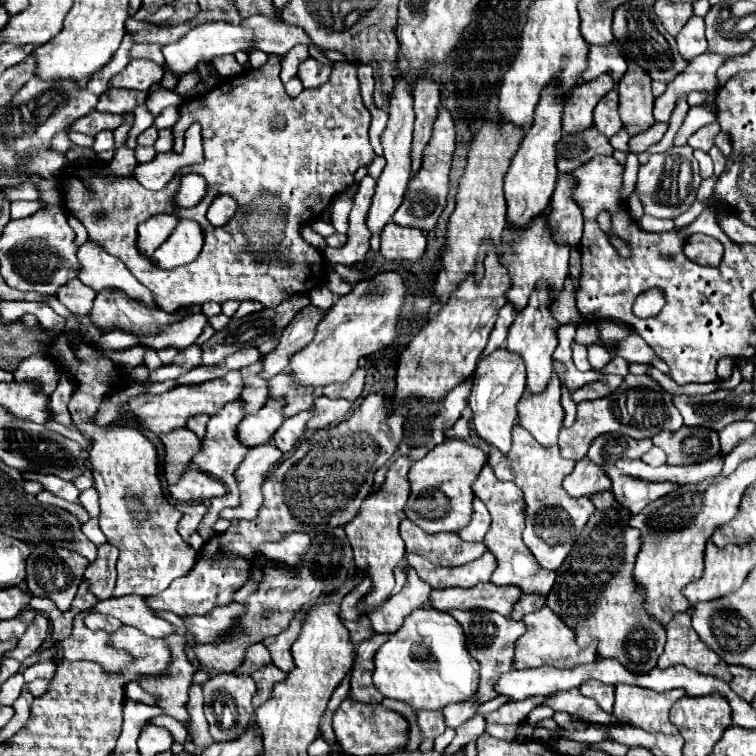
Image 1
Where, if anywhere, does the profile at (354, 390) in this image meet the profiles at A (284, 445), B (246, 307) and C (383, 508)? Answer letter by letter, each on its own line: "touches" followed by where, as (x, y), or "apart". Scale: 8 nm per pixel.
A: apart
B: apart
C: apart

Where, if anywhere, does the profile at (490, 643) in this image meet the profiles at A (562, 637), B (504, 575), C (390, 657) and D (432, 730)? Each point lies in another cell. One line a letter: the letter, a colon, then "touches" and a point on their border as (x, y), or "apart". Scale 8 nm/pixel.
A: touches (516, 641)
B: apart
C: touches (477, 686)
D: touches (444, 718)

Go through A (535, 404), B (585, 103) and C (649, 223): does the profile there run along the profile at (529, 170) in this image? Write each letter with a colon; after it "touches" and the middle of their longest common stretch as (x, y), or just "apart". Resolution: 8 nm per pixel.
A: apart
B: touches (563, 113)
C: apart

